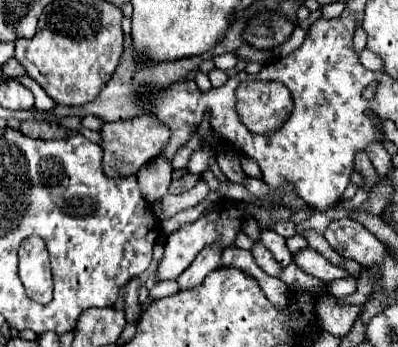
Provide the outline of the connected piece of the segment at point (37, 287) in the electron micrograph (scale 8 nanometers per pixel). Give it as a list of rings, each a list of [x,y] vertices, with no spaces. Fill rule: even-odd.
[[[30,236],[20,246],[20,280],[26,288],[26,294],[40,302],[48,304],[52,300],[52,274],[50,274],[50,256],[38,236]]]

